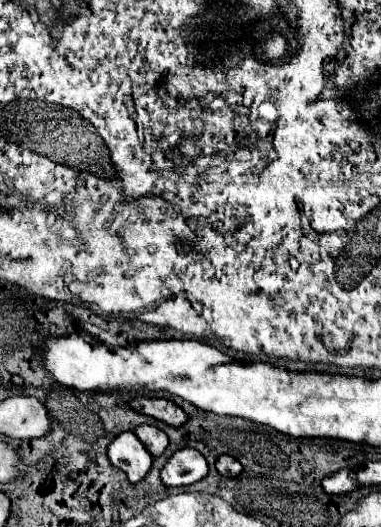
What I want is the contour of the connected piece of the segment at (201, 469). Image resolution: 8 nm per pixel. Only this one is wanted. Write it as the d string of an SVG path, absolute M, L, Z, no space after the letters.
M181 448L161 468L161 482L165 486L189 486L205 478L207 472L207 460L197 450Z

